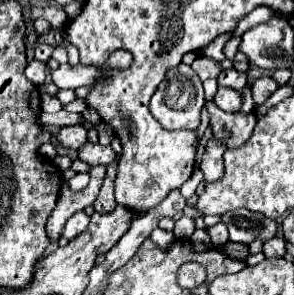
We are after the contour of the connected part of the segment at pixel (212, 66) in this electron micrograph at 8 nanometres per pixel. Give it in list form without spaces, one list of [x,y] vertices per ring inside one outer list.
[[[200,55],[200,57],[196,57],[196,61],[192,63],[192,69],[198,73],[198,77],[200,77],[202,81],[206,81],[206,79],[210,79],[210,77],[218,77],[224,69],[230,69],[232,65],[234,65],[234,63],[228,61],[228,59],[224,59],[222,63],[218,63],[218,61],[214,61],[214,59],[208,59],[208,57]]]

